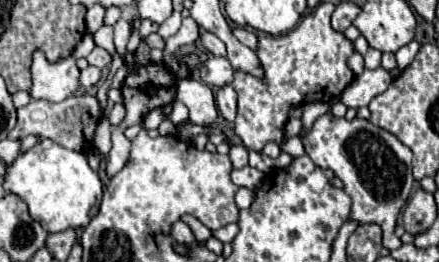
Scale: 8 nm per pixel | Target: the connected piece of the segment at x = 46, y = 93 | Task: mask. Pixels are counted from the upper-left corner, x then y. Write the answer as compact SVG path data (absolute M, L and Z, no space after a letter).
M35 52L33 56L33 88L31 98L61 102L73 96L79 90L79 68L75 66L75 58L61 58L55 64L49 64L43 52Z

